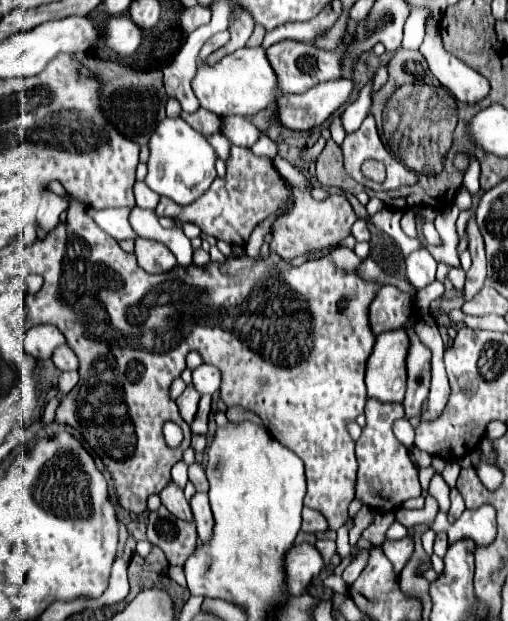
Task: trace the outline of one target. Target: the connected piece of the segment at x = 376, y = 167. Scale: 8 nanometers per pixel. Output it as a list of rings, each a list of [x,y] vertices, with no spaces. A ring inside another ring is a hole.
[[[363,163],[362,165],[363,174],[378,183],[384,181],[386,177],[385,166],[382,163]]]

